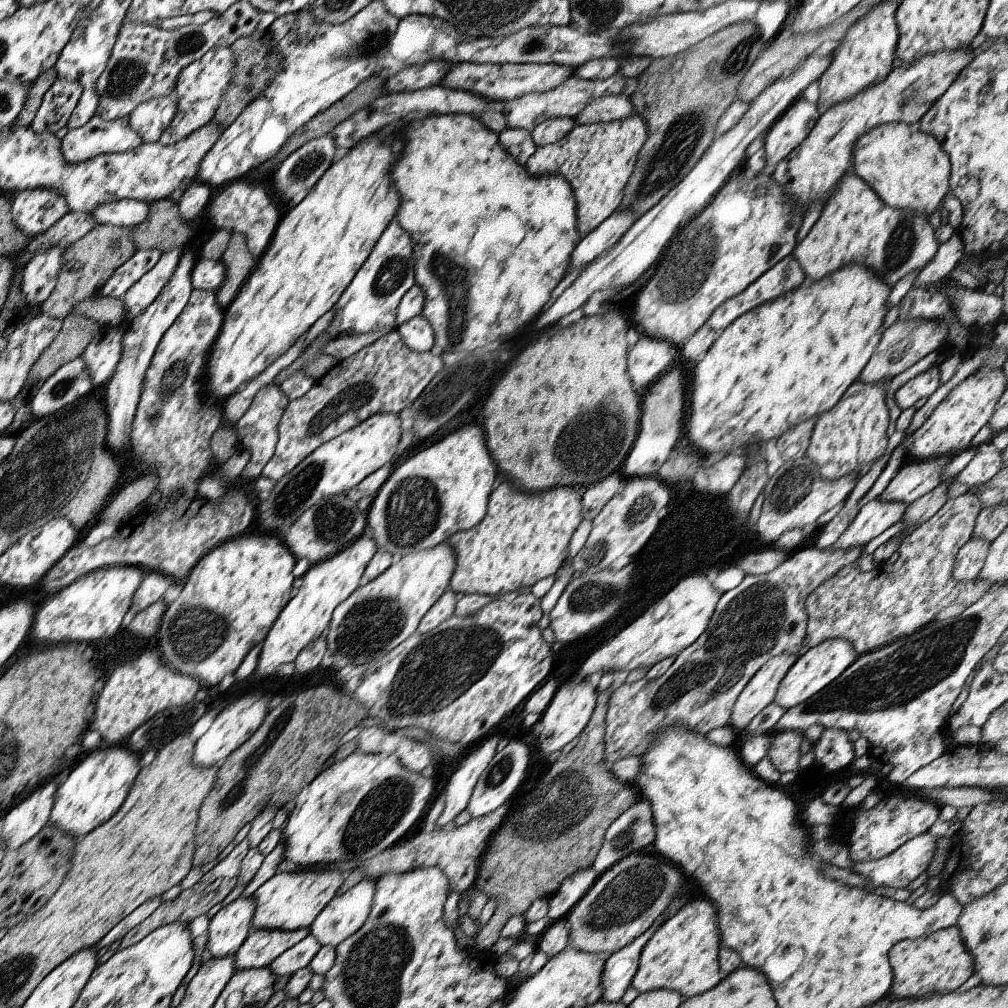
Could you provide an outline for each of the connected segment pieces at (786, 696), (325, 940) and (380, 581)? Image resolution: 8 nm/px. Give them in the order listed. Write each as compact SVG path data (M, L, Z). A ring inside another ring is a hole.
M824 639L824 642L810 647L805 654L798 657L798 660L794 662L786 676L780 681L774 701L782 708L787 709L801 705L817 692L826 688L831 682L834 682L858 656L859 654L856 652L854 645L848 639Z
M362 879L352 888L342 894L337 894L314 919L314 922L309 926L309 933L313 934L321 945L338 946L343 940L362 928L370 914L374 893L374 880Z
M444 541L432 548L420 550L412 554L398 556L378 578L361 584L344 602L341 602L332 613L330 630L325 637L327 649L332 652L332 668L340 670L347 664L366 664L378 661L383 655L394 650L417 630L418 623L428 609L450 588L449 582L456 566L456 555L453 546Z

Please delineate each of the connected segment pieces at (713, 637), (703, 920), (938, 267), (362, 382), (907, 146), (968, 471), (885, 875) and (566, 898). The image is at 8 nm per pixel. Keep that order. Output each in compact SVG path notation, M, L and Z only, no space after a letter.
M864 545L859 547L852 547L849 549L819 549L816 546L812 548L802 548L793 554L790 558L786 559L782 564L779 564L774 570L769 573L764 573L761 575L746 575L742 582L734 589L726 591L718 601L716 608L714 609L714 614L706 627L706 630L690 645L687 646L680 654L674 659L672 666L666 670L666 672L660 676L660 678L655 678L648 680L646 677L634 682L634 683L623 683L619 688L617 688L609 698L609 703L607 706L607 713L605 716L605 737L603 738L603 744L605 748L605 758L607 764L611 765L617 760L623 759L624 757L640 757L650 746L650 743L664 730L668 727L673 727L674 725L685 726L697 733L702 733L707 735L713 728L720 728L720 726L727 726L733 711L733 706L735 705L738 695L741 690L748 684L748 681L760 670L760 667L773 656L778 656L780 653L797 653L800 649L802 642L807 636L807 622L808 613L806 608L807 596L817 587L822 584L827 578L833 577L837 570L840 570L843 566L850 563L858 562L859 555L862 554L864 550Z
M696 896L666 919L644 945L631 986L640 993L673 990L684 998L702 994L714 988L722 979L719 973L721 947L717 908L712 906L710 900L700 900Z
M954 232L948 241L939 243L936 254L915 278L915 287L931 285L948 276L961 260L963 254L963 240L960 234Z
M397 329L391 330L370 346L338 361L328 373L314 382L304 396L288 401L278 423L278 440L273 457L260 476L280 480L309 454L339 434L358 426L377 412L403 413L430 381L445 367L433 350L416 352L406 346Z
M889 122L879 124L864 134L861 134L853 146L853 168L863 181L866 181L876 194L891 207L898 207L922 213L929 218L936 209L942 209L942 199L949 190L949 176L951 173L951 159L942 148L938 139L933 134L922 132L919 124L908 124L905 122Z
M989 441L979 445L979 450L965 469L956 476L958 482L968 485L970 489L986 483L1004 468L1002 450Z
M926 831L899 846L893 853L875 861L854 863L854 871L865 876L873 885L882 888L890 888L894 892L897 888L906 889L912 881L918 880L922 873L928 874L928 866L936 854L936 841L938 837Z
M592 867L577 870L565 878L547 900L547 917L553 922L567 918L570 909L586 894L587 890L597 881L599 874Z

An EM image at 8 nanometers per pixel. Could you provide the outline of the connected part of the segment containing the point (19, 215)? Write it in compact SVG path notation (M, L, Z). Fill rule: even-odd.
M36 187L18 192L11 204L10 214L30 242L56 224L68 211L64 195L48 187Z

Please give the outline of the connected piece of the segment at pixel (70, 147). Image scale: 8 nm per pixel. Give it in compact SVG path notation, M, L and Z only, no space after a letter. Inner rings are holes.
M94 115L84 126L68 131L61 140L61 153L68 163L77 165L99 154L135 149L142 142L130 128L129 117L107 121Z

